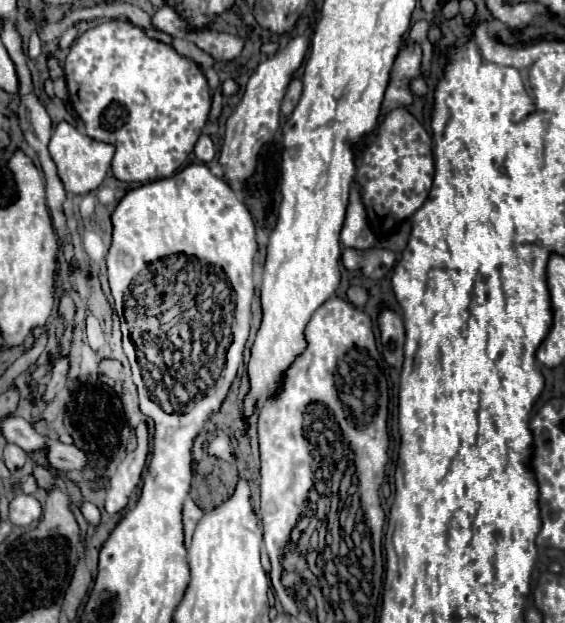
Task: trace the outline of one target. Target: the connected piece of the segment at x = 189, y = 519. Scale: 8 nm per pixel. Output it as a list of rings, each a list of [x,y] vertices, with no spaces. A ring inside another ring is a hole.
[[[187,498],[187,500],[185,500],[185,504],[183,504],[183,530],[185,530],[185,546],[189,546],[191,536],[193,536],[193,530],[195,530],[195,526],[197,526],[197,522],[201,520],[201,516],[203,516],[201,508],[199,508],[199,506],[197,506],[191,498]]]

